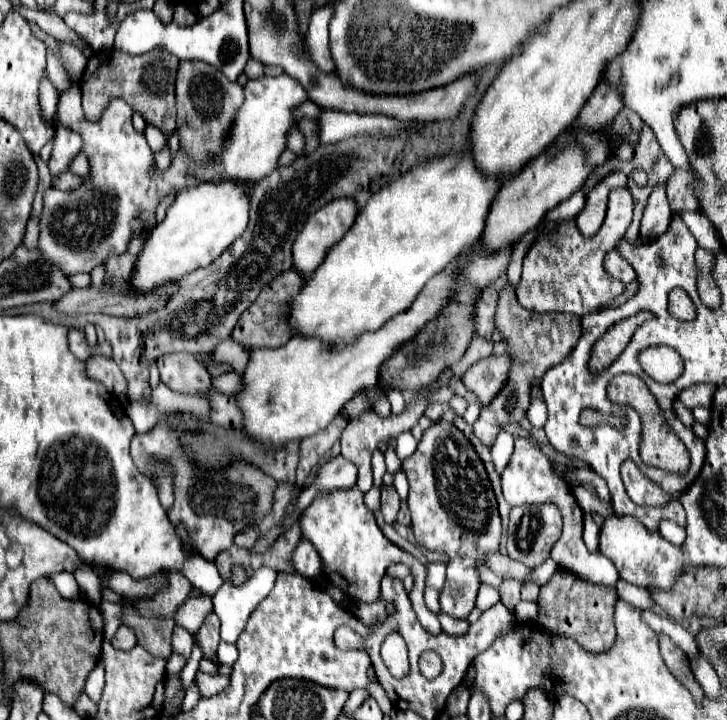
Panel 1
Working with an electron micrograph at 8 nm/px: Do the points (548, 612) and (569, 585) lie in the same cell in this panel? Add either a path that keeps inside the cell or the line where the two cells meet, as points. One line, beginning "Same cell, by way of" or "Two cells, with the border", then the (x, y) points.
Same cell, by way of (560, 601)

